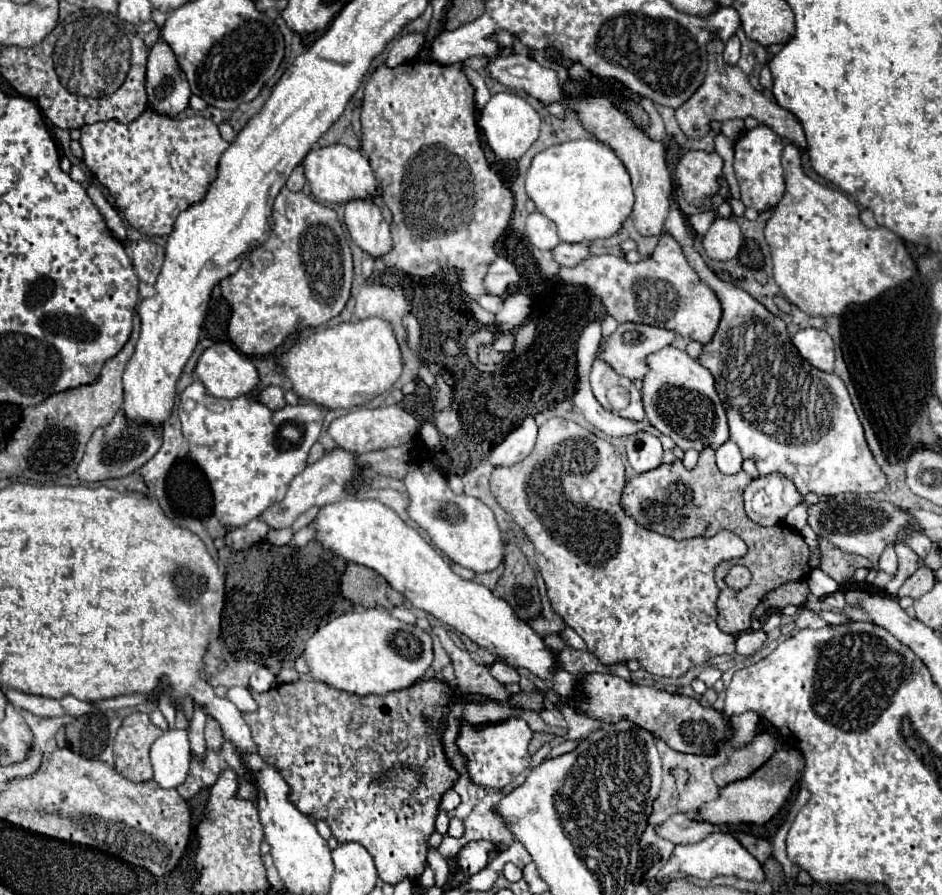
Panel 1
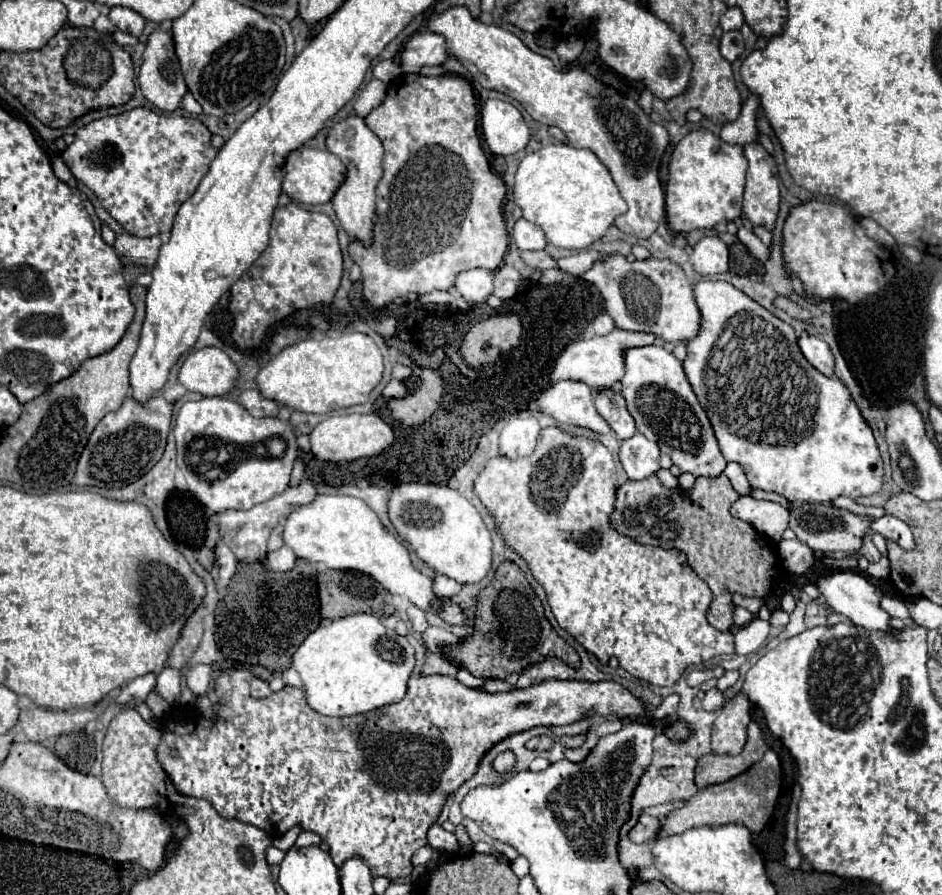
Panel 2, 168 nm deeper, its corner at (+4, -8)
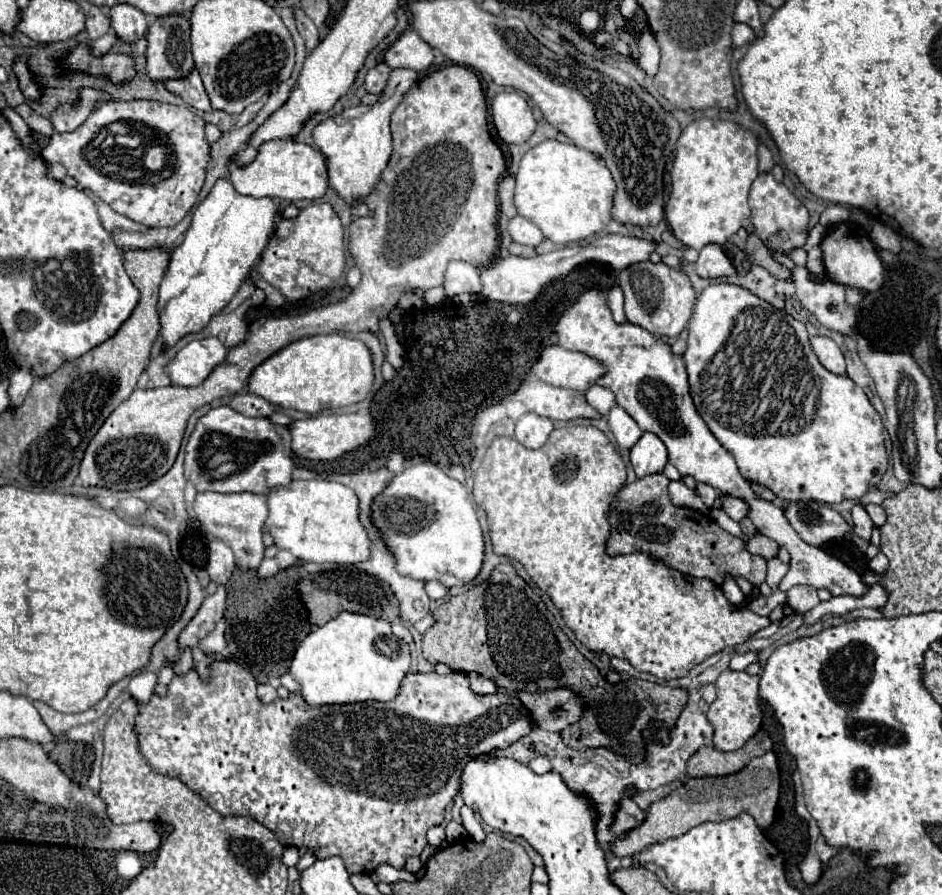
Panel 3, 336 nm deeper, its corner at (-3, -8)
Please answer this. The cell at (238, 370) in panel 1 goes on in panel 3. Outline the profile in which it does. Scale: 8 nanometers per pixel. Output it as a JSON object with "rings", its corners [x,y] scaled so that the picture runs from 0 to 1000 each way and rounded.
{"rings":[[[227,375],[217,380],[204,380],[174,409],[183,429],[212,431],[227,409],[236,407],[242,398],[242,389]]]}

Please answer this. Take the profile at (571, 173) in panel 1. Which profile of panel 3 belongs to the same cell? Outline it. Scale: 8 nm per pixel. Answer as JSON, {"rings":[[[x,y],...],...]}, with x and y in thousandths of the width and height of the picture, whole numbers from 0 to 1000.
{"rings":[[[577,156],[563,165],[552,179],[546,230],[550,239],[567,248],[582,268],[603,273],[631,264],[643,255],[650,246],[652,212],[654,206],[637,177],[609,161]]]}

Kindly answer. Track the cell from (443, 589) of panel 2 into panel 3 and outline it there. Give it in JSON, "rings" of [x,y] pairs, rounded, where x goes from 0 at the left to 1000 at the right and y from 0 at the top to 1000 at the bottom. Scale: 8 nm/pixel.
{"rings":[[[452,650],[452,664],[459,668],[459,670],[467,670],[476,664],[476,657],[469,655],[467,650]]]}

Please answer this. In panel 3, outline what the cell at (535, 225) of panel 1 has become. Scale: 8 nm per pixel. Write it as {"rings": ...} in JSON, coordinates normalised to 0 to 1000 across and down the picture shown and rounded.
{"rings":[[[554,241],[541,244],[541,248],[539,248],[539,261],[544,264],[546,270],[558,273],[558,275],[571,275],[577,268],[573,255],[569,250],[565,250],[563,246],[554,244]]]}

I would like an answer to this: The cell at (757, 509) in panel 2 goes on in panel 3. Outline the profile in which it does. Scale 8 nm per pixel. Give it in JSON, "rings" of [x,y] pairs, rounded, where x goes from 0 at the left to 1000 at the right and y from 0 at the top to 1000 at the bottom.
{"rings":[[[764,554],[766,570],[777,579],[777,581],[788,581],[794,574],[794,563],[786,556],[779,554]]]}

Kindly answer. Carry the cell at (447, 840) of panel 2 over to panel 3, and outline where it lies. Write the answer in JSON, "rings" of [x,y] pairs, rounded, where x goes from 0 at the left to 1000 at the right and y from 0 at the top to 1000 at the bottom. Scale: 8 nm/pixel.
{"rings":[[[461,923],[454,927],[454,943],[461,945],[461,947],[467,947],[473,939],[473,932],[471,932],[471,923]]]}

